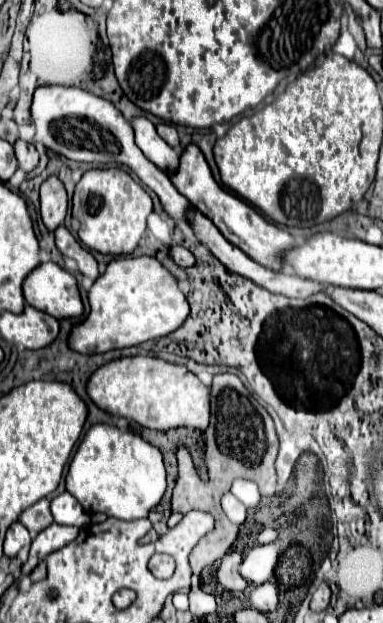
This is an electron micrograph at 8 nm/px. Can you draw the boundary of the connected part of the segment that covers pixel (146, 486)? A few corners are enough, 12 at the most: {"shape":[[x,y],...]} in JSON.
{"shape":[[87,430],[67,472],[85,512],[147,518],[165,494],[159,448]]}

